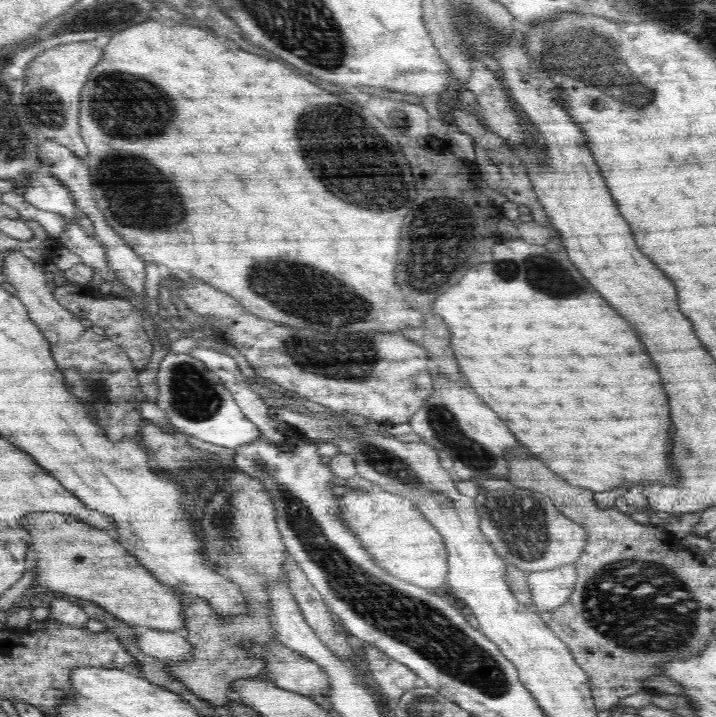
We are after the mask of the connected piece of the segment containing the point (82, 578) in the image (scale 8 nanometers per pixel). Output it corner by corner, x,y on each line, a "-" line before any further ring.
56,512
26,516
26,530
34,542
30,550
36,552
36,572
42,586
62,595
90,600
136,629
180,630
180,620
184,620
180,596
168,592
164,584
156,584
156,576
148,576
106,532

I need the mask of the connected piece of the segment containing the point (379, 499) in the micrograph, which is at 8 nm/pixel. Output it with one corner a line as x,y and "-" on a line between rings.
373,485
370,491
353,490
346,496
336,496
342,504
341,524
348,524
356,532
362,546
376,558
376,562
386,568
392,576
422,586
439,588
448,577
448,553
444,539
424,516
420,516
416,506
404,497
386,492

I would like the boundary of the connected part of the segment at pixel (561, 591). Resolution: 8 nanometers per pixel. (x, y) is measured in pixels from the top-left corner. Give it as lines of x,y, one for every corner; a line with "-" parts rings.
574,565
528,574
527,582
533,596
533,609
538,612
549,611
563,604
574,590
576,576

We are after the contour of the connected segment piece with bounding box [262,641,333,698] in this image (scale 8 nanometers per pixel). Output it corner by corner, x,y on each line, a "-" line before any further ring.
274,642
268,652
262,650
266,658
266,674
272,684
282,691
292,690
305,698
324,694
328,688
333,692
327,671
314,660
308,660
302,652
296,652
281,642

